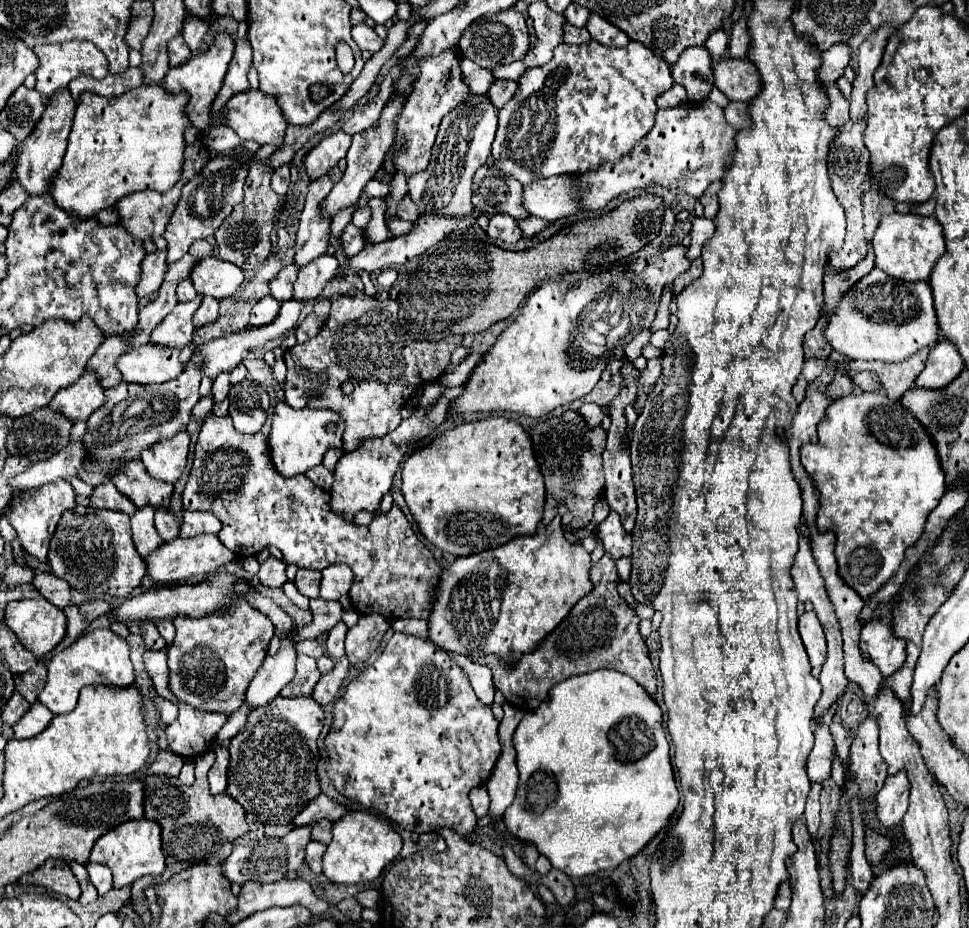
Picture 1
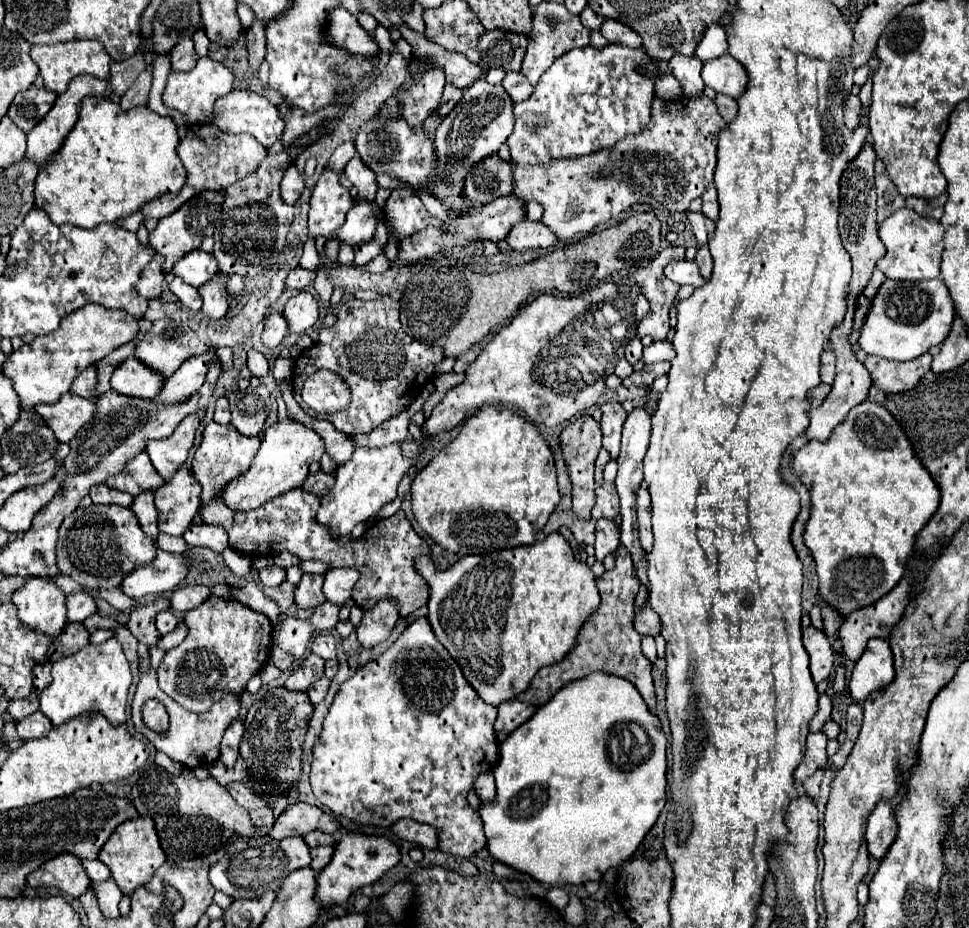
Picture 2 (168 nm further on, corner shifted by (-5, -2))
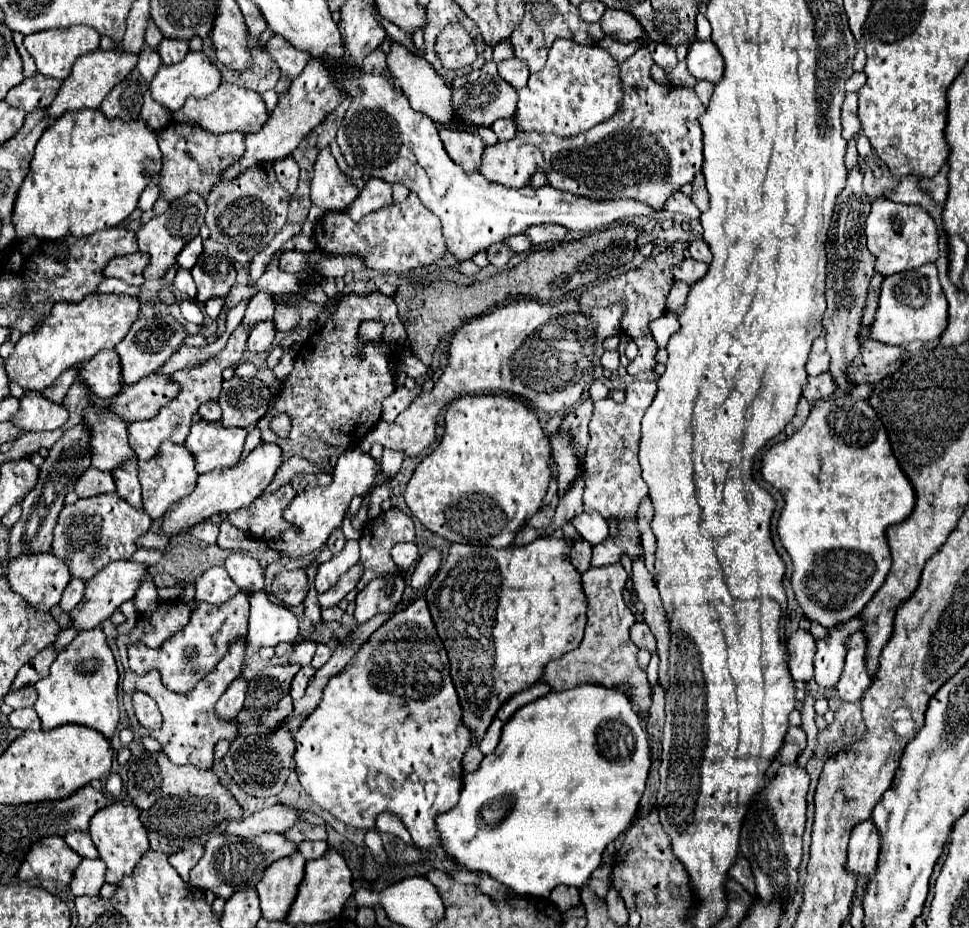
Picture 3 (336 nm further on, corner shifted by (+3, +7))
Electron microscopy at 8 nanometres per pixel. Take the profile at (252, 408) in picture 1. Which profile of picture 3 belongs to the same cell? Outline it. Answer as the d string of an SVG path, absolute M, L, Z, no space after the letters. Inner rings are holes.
M232 377L222 383L220 409L224 427L252 427L260 417L266 415L270 403L270 389L258 379Z

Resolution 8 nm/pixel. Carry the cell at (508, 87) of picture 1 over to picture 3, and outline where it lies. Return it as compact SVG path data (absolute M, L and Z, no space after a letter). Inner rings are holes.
M516 57L498 63L498 73L500 73L500 77L506 79L514 89L522 89L522 87L528 83L528 77L530 77L528 65L526 65L522 59L516 59Z

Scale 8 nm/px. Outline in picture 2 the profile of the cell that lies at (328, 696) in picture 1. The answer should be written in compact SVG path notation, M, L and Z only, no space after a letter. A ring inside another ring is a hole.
M326 676L320 678L320 680L316 680L316 684L312 684L312 688L308 688L308 698L310 698L310 702L312 702L314 706L320 704L320 702L326 698L328 688L330 688L330 680L328 680Z

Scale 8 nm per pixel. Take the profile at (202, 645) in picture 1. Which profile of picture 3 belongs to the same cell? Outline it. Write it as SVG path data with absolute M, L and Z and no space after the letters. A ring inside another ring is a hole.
M238 591L236 597L228 599L222 605L198 603L198 607L192 613L190 623L180 633L170 637L156 651L150 647L142 647L142 643L128 645L128 663L136 675L146 675L148 671L156 667L160 669L164 677L164 685L170 691L188 693L228 653L228 645L234 639L246 637L246 631L248 631L248 593Z

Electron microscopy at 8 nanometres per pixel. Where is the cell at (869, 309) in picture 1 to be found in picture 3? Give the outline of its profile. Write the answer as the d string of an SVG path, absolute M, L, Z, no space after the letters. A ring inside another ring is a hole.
M928 263L916 271L896 273L884 279L880 305L872 323L872 339L888 345L902 345L910 341L934 341L948 327L948 303L938 281L938 269Z

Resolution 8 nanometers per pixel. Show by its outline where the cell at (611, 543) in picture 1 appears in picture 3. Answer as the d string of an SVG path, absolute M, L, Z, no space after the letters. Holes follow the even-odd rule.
M596 511L592 513L582 513L578 517L572 519L572 525L576 527L576 531L590 543L590 545L598 545L608 537L608 523L604 521L604 517Z

